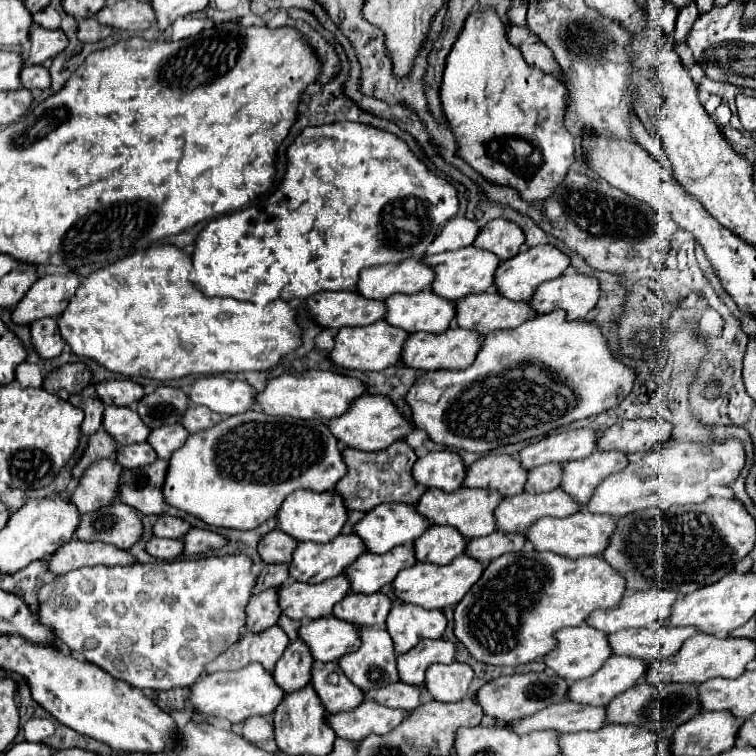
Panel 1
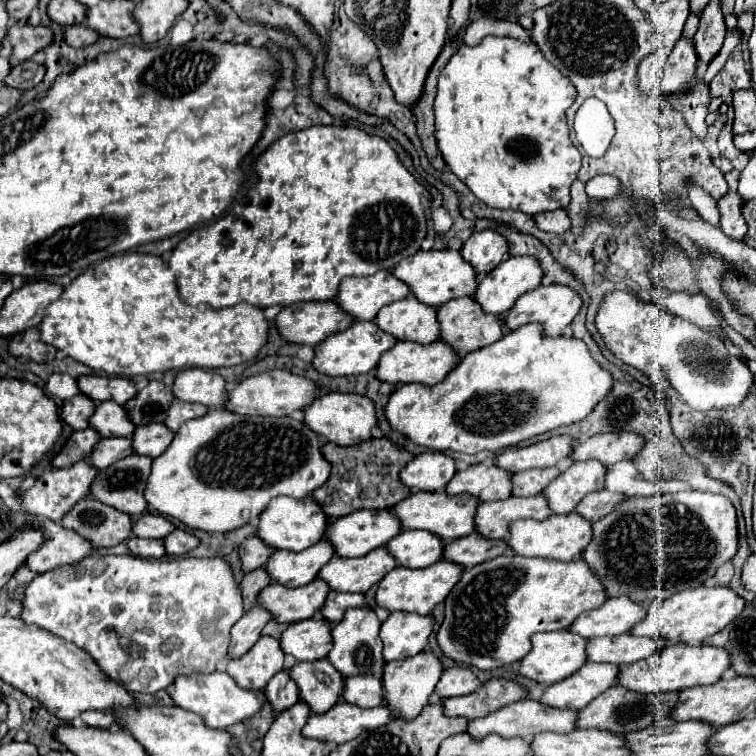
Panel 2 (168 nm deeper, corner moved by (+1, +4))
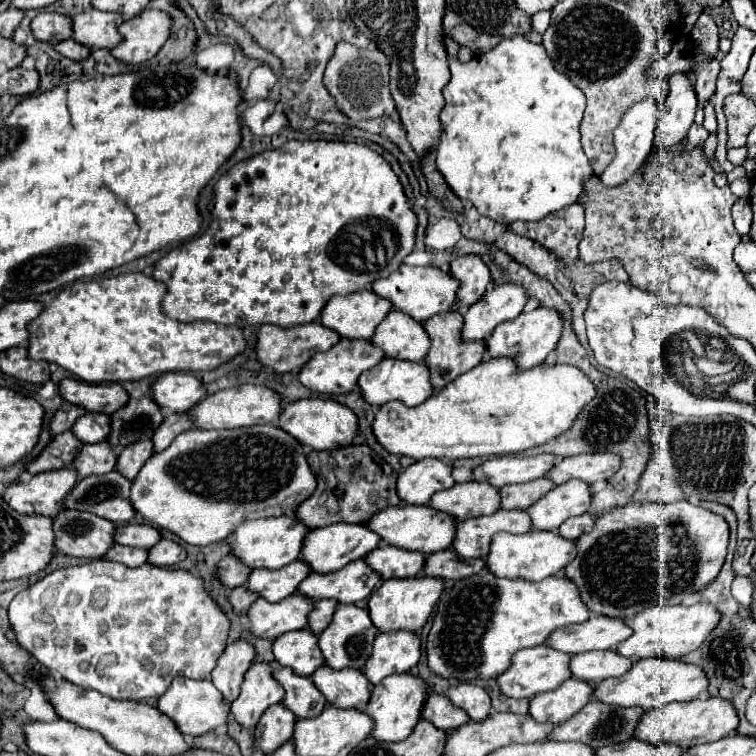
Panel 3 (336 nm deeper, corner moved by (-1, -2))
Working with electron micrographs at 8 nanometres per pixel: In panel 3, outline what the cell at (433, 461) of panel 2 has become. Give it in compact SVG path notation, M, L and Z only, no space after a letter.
M418 460L398 476L398 496L404 504L424 506L434 492L448 490L454 484L452 466L442 460Z

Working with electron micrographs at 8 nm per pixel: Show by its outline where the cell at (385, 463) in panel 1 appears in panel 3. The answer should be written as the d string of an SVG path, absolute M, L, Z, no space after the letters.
M350 444L338 450L312 450L308 456L308 464L318 480L316 490L310 498L306 498L294 512L306 528L322 528L336 522L348 524L364 524L374 512L386 506L398 506L400 498L396 494L396 472L384 462L376 462L374 452L366 444Z

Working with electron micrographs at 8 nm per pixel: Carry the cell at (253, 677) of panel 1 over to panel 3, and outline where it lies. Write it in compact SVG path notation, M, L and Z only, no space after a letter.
M176 676L170 684L170 688L158 698L158 710L174 724L178 724L178 730L186 736L200 736L206 732L212 732L216 726L224 726L230 714L230 704L222 700L222 694L216 690L212 682L206 680L190 680L184 676Z

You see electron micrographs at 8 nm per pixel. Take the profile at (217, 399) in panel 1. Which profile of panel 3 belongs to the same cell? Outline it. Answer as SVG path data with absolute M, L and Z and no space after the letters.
M162 374L154 380L150 386L152 400L160 404L160 408L172 410L172 412L188 412L188 408L196 406L204 396L206 388L200 380L196 380L192 374Z

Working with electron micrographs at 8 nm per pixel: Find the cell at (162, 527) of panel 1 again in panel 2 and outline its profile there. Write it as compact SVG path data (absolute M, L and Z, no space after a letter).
M142 514L138 522L134 522L132 532L140 538L166 538L174 530L174 524L162 514Z

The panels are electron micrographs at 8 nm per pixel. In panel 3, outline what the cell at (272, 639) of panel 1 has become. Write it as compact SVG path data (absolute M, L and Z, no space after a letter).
M254 662L244 676L242 692L232 702L230 712L242 728L254 728L266 708L278 704L284 692L272 678L272 666L266 662Z

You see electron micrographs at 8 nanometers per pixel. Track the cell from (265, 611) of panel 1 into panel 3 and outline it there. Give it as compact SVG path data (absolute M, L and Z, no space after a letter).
M244 640L230 644L230 648L226 646L224 654L220 656L212 672L212 684L220 690L222 698L228 704L238 698L240 684L244 680L246 670L252 664L252 658L254 658L254 648Z

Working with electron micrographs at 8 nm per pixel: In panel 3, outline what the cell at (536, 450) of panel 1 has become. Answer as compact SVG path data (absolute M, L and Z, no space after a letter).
M552 454L540 456L498 456L488 458L480 466L472 470L474 482L488 482L494 488L502 488L506 484L522 484L536 478L542 478L554 466Z

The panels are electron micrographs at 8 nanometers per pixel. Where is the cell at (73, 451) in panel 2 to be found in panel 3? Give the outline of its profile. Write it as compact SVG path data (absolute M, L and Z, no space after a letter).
M62 432L48 442L48 446L40 452L38 458L34 458L32 462L26 464L26 472L40 474L40 472L48 472L48 470L60 470L60 468L72 464L80 446L82 446L82 442L76 440L72 436L72 432Z

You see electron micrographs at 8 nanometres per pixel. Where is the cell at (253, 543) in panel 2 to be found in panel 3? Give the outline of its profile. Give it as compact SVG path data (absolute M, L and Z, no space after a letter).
M228 554L226 558L220 560L218 568L216 568L216 576L222 582L224 588L238 588L246 584L246 578L250 574L250 568L244 566L240 560L236 560L236 556Z

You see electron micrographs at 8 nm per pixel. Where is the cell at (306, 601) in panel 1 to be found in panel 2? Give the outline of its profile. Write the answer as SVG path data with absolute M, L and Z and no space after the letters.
M316 578L314 582L300 588L286 588L274 582L260 592L258 602L272 612L276 622L292 624L318 616L320 606L324 606L324 598L328 598L328 594L330 586L322 578Z

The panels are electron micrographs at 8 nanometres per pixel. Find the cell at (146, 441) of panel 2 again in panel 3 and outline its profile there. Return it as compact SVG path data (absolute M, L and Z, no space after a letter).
M144 440L138 444L130 444L130 448L124 448L122 454L118 456L118 464L116 464L116 472L122 472L122 476L126 476L128 480L134 480L136 474L140 472L140 468L144 466L144 462L154 454L152 450L152 442Z

